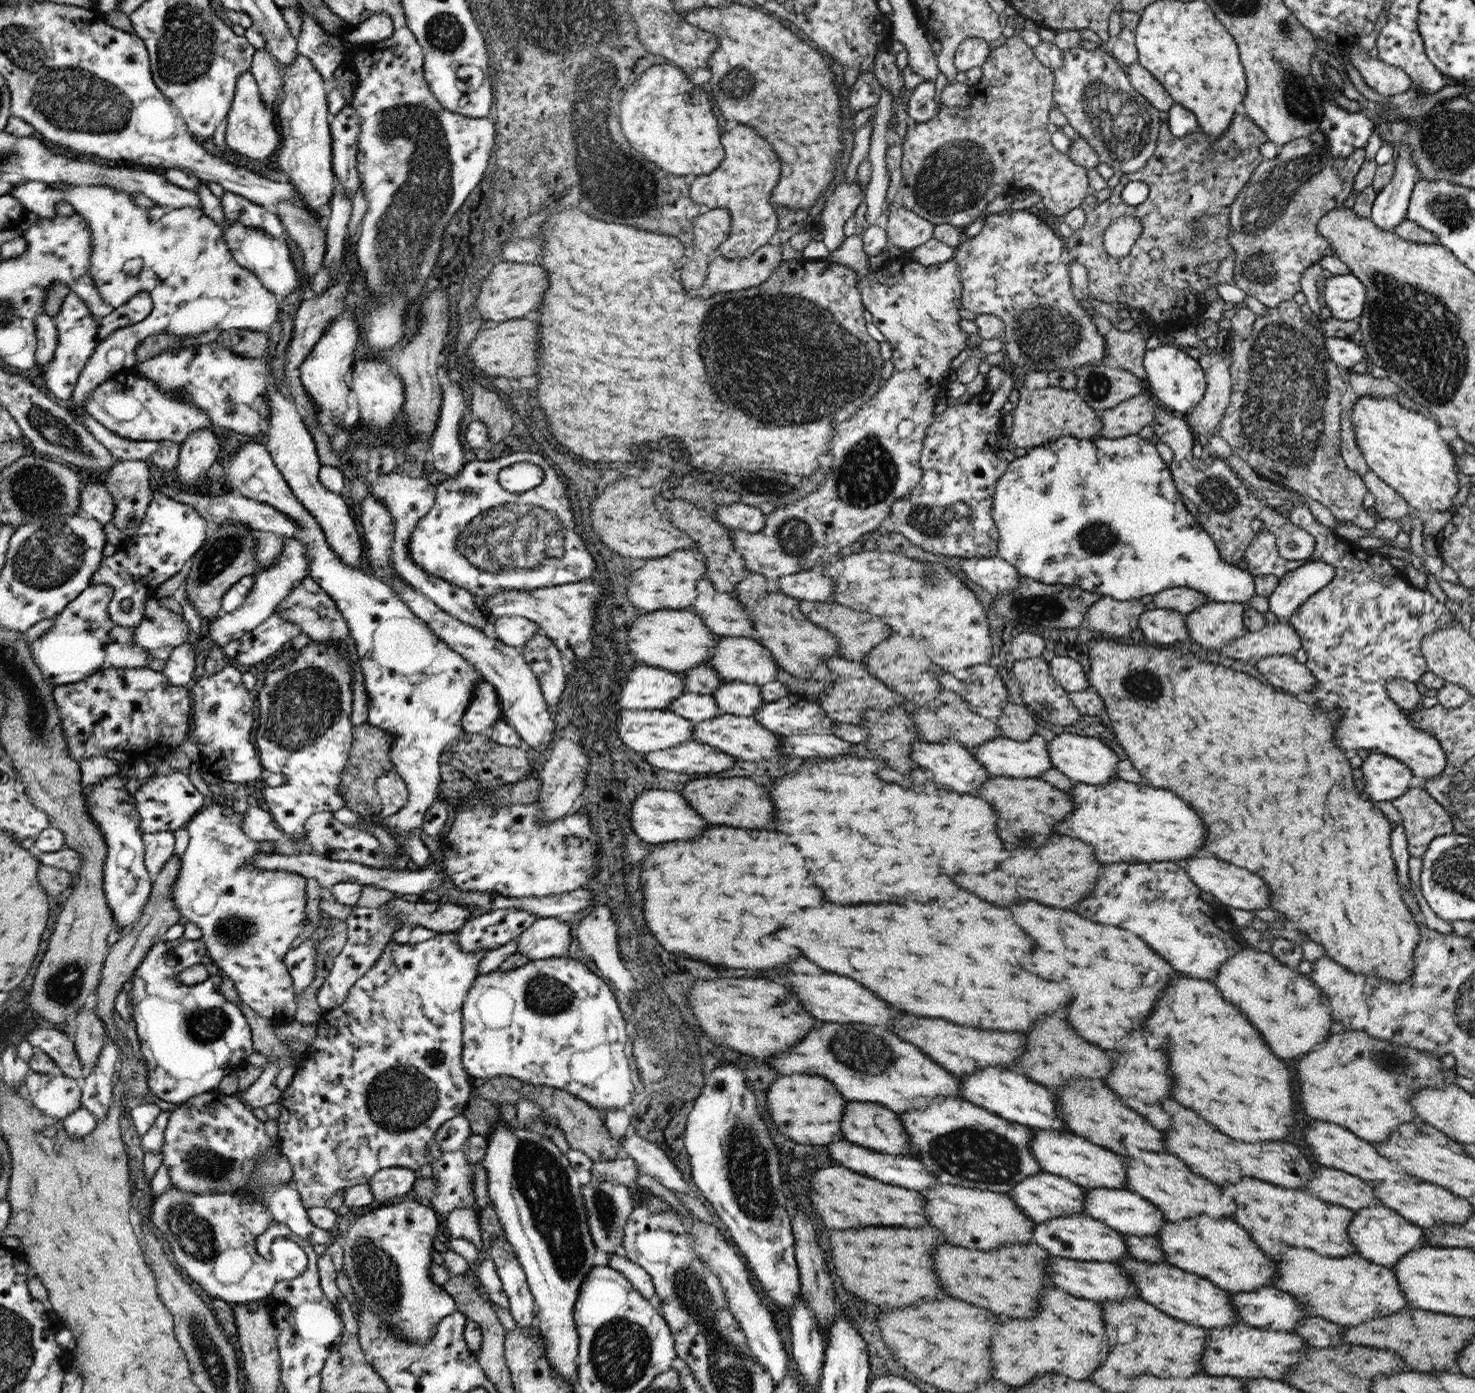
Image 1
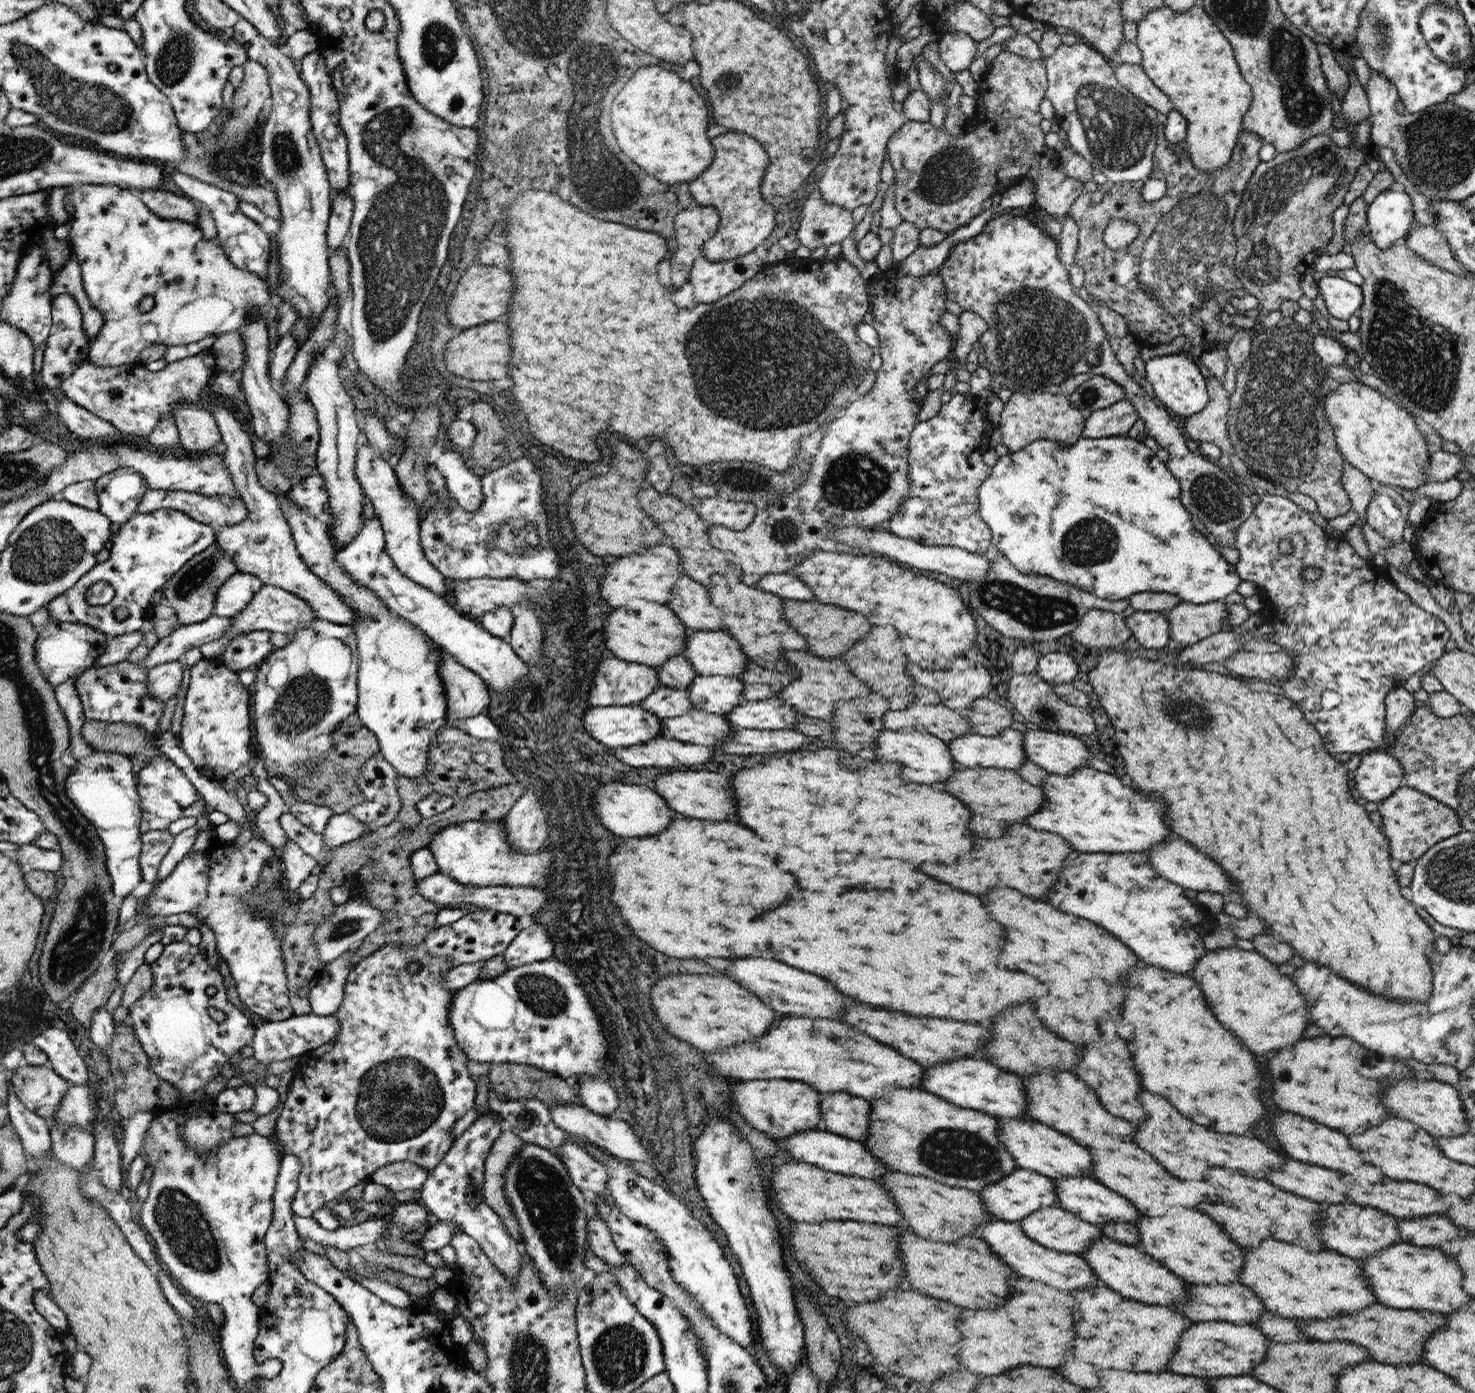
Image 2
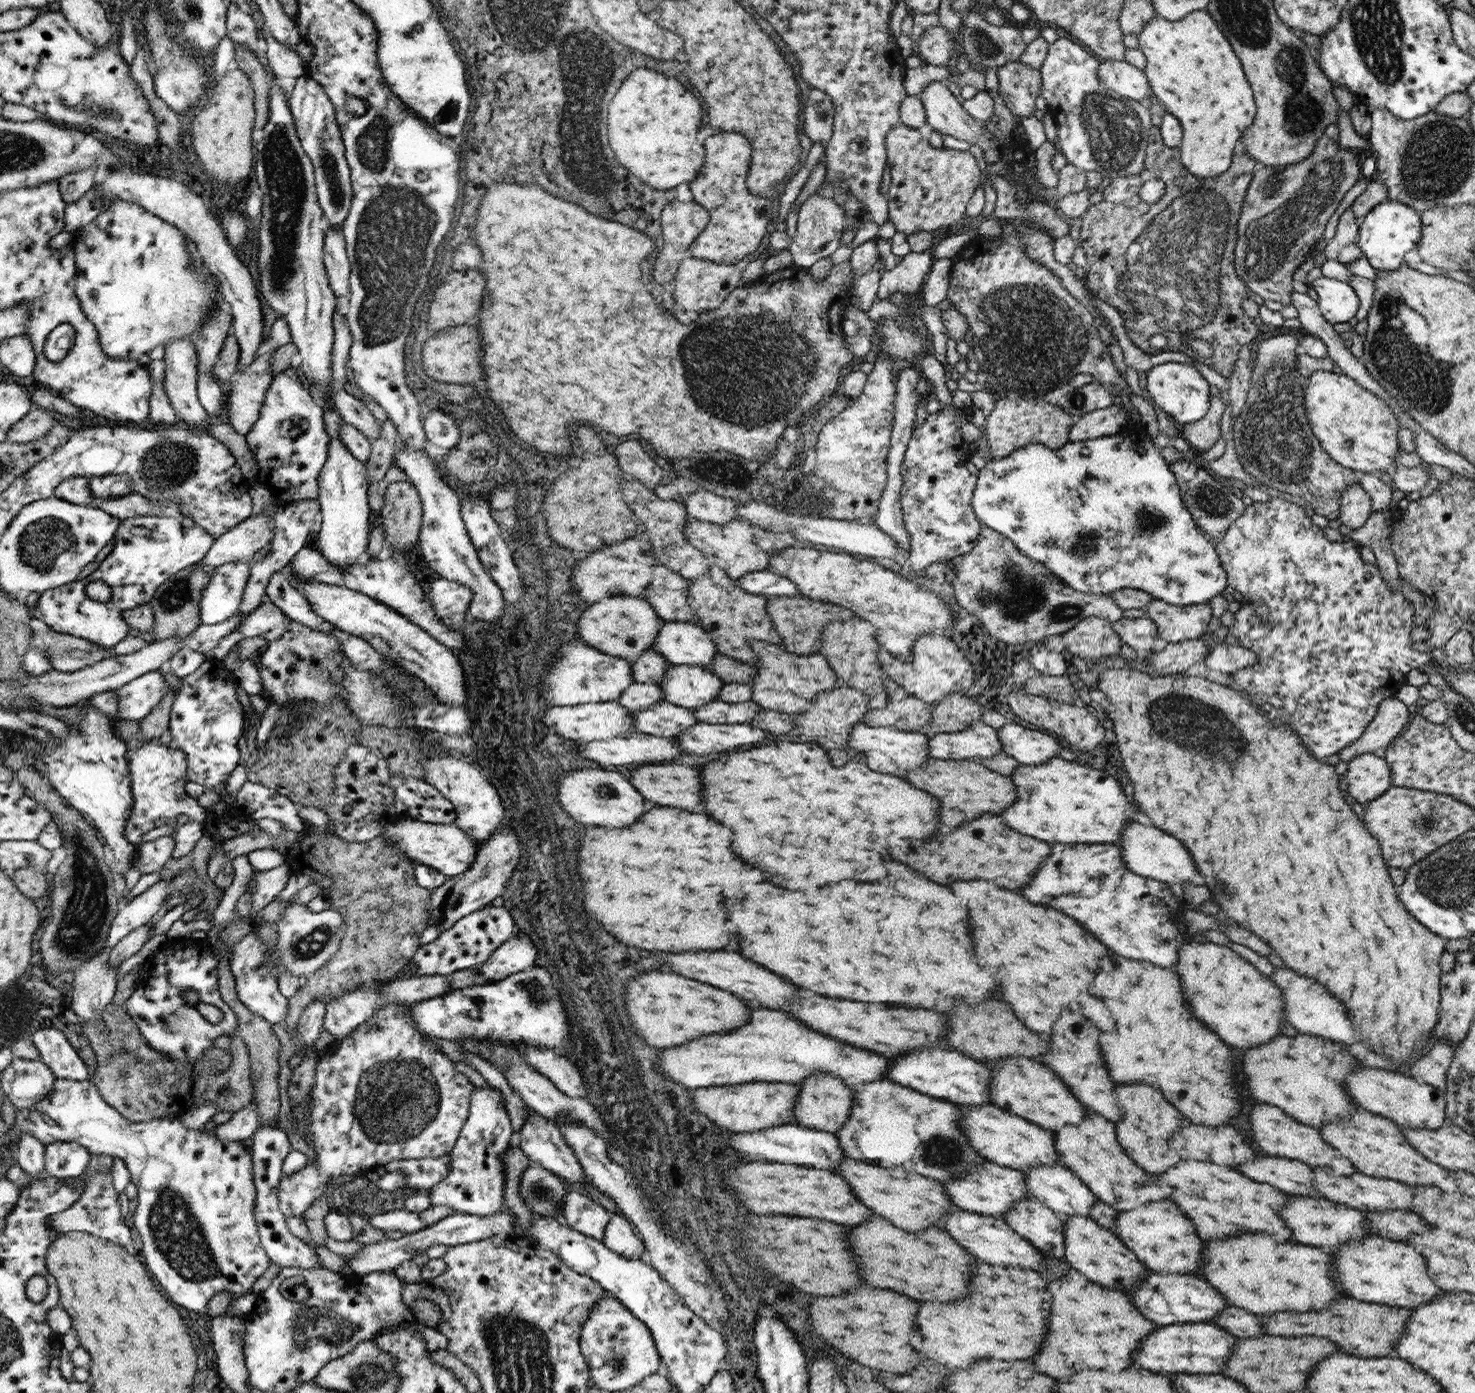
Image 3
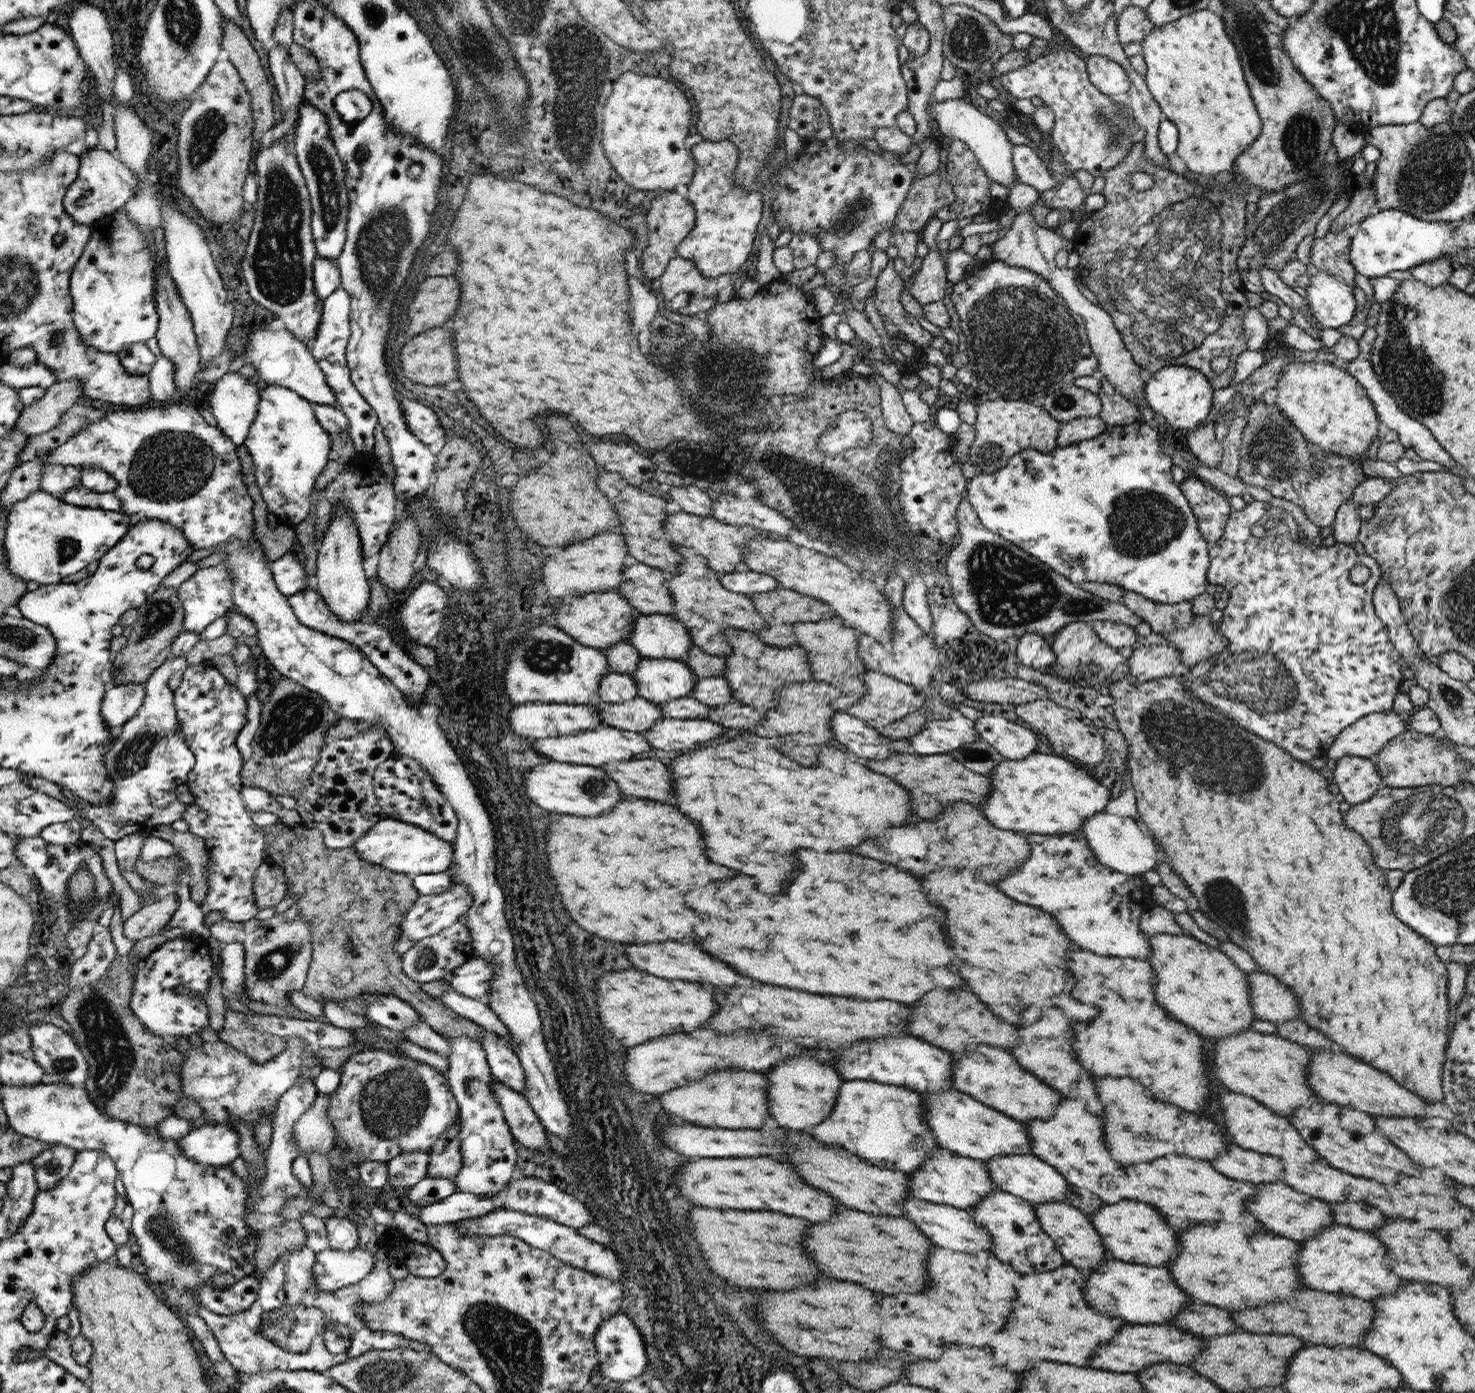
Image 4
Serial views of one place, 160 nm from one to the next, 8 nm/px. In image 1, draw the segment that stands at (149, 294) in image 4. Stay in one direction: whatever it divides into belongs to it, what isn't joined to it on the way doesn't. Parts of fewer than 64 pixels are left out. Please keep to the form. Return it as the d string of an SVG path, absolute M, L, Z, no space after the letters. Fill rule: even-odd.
M28 181L14 187L9 195L15 196L40 219L58 215L54 205L60 200L67 200L85 218L92 233L89 274L108 304L118 308L141 293L151 295L153 307L144 320L124 326L122 331L109 334L97 344L71 394L76 408L84 407L93 391L115 377L117 371L136 364L136 347L147 336L170 334L185 338L214 328L221 332L233 328L260 331L276 322L276 294L235 260L223 229L200 208L168 208L158 221L152 221L148 209L135 204L130 194L102 185L60 189L51 188L48 183ZM136 258L142 260L142 270L130 277L124 272L124 266Z

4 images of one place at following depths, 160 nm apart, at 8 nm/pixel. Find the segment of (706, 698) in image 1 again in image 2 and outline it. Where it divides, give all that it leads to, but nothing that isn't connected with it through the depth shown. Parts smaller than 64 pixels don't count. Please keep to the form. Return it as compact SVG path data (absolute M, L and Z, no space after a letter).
M662 685L638 705L661 719L682 716L692 708L688 690L676 690Z

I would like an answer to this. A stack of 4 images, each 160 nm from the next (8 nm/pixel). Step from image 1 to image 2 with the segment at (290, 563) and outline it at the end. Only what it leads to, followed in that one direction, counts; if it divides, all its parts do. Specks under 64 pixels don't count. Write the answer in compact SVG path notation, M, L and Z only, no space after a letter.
M213 614L203 622L182 625L167 637L158 640L156 646L148 653L148 657L137 664L139 667L150 670L157 664L178 660L188 650L202 647L224 636L225 632L231 628L231 623L232 617L220 618Z

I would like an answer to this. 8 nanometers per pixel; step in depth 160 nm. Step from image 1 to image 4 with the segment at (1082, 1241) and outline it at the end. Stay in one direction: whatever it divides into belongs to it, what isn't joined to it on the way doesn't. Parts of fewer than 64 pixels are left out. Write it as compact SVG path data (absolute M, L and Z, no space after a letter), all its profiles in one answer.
M994 1190L977 1203L970 1214L977 1225L984 1227L993 1236L990 1252L998 1260L1010 1264L1017 1273L1024 1275L1048 1272L1064 1264L1056 1243L1041 1227L1032 1203L1002 1190Z

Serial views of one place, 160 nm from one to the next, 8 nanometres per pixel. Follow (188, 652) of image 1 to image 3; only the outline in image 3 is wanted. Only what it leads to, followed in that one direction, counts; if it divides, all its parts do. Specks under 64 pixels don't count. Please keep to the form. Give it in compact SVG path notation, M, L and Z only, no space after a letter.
M159 670L147 672L117 688L119 698L117 719L141 722L152 712L152 708L160 704L168 689L168 681Z

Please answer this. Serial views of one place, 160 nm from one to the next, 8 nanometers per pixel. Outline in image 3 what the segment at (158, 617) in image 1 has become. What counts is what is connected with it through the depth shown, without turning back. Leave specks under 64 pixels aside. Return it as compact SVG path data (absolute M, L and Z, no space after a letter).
M56 632L36 633L28 639L28 651L44 650L53 670L63 673L76 672L88 665L99 663L111 656L110 650L98 648L90 640Z

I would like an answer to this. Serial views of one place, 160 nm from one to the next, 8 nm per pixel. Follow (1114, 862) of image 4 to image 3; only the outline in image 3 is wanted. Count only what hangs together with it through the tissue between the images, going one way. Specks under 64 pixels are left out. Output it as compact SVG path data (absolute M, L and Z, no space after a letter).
M1134 822L1127 824L1125 830L1121 832L1119 844L1114 844L1122 849L1123 861L1127 864L1128 868L1139 874L1154 880L1159 880L1162 883L1167 884L1184 884L1184 882L1200 883L1202 882L1202 876L1199 870L1195 867L1190 854L1186 858L1186 847L1175 836L1160 830L1158 827L1148 827L1145 824Z

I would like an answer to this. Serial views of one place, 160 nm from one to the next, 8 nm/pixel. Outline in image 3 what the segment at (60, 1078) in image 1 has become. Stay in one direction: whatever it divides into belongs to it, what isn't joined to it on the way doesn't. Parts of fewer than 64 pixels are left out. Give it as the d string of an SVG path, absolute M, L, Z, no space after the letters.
M12 1058L12 1063L1 1072L1 1088L15 1110L28 1109L40 1104L52 1092L55 1084L55 1076L42 1061Z

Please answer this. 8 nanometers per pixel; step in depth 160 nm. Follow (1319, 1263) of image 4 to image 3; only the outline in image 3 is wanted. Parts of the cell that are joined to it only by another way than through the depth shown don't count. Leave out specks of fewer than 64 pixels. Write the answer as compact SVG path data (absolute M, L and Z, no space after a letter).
M1367 1235L1360 1240L1349 1240L1339 1246L1340 1250L1332 1250L1334 1254L1334 1270L1340 1288L1348 1296L1362 1302L1386 1304L1386 1306L1402 1306L1402 1308L1418 1308L1420 1304L1432 1302L1442 1290L1428 1276L1428 1266L1424 1256L1420 1256L1412 1246L1404 1242L1394 1242L1376 1235Z

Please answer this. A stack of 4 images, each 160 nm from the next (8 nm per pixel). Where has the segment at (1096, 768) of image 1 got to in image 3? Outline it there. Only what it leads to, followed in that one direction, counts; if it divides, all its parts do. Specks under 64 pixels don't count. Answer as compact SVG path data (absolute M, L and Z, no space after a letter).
M1006 722L1004 727L996 729L999 739L1003 744L1003 751L1017 760L1019 764L1028 766L1038 766L1054 758L1060 750L1060 742L1056 736L1046 734L1045 732L1032 730L1020 725L1018 722Z

